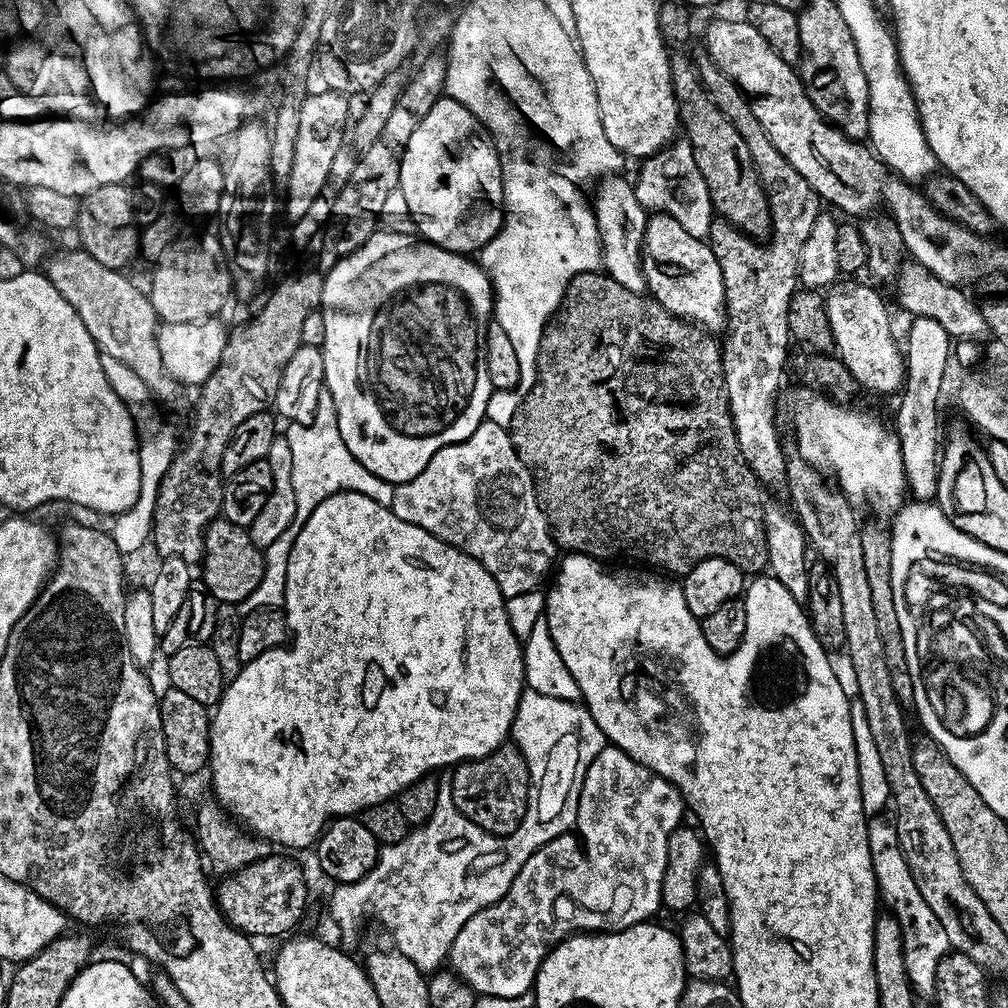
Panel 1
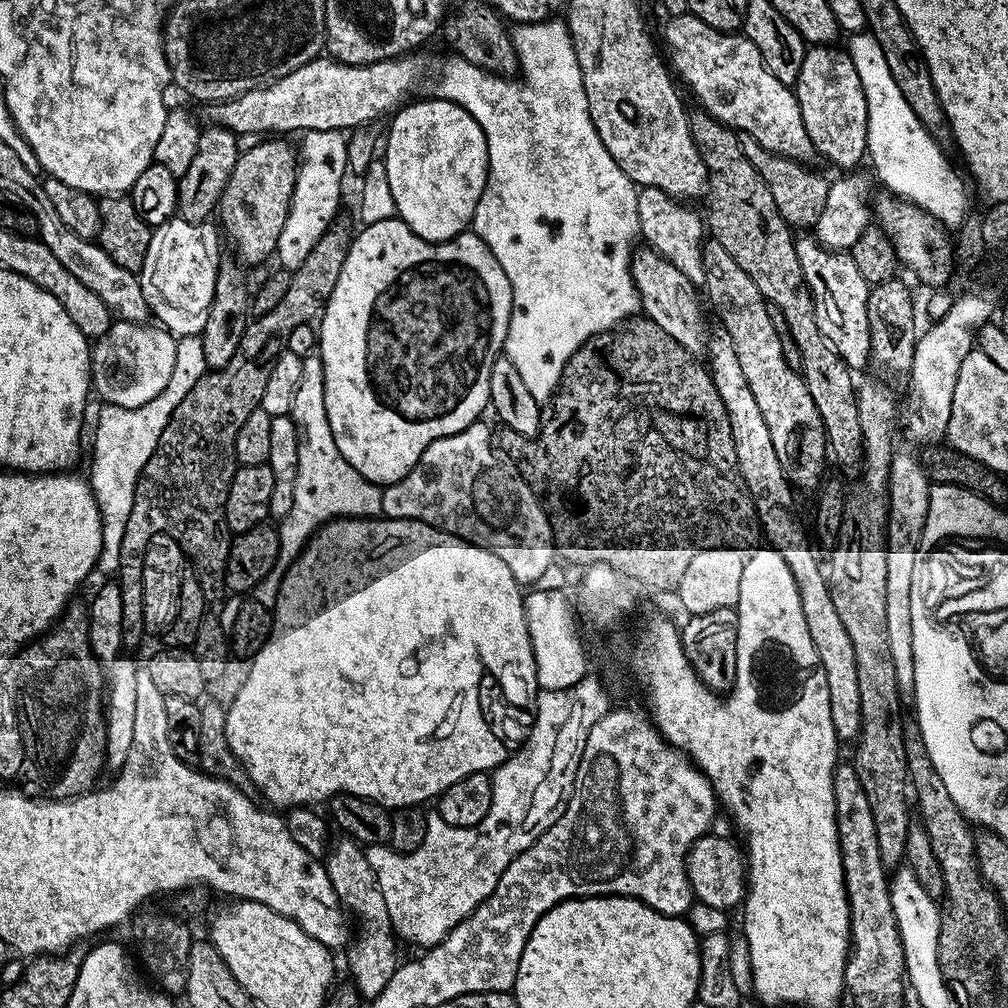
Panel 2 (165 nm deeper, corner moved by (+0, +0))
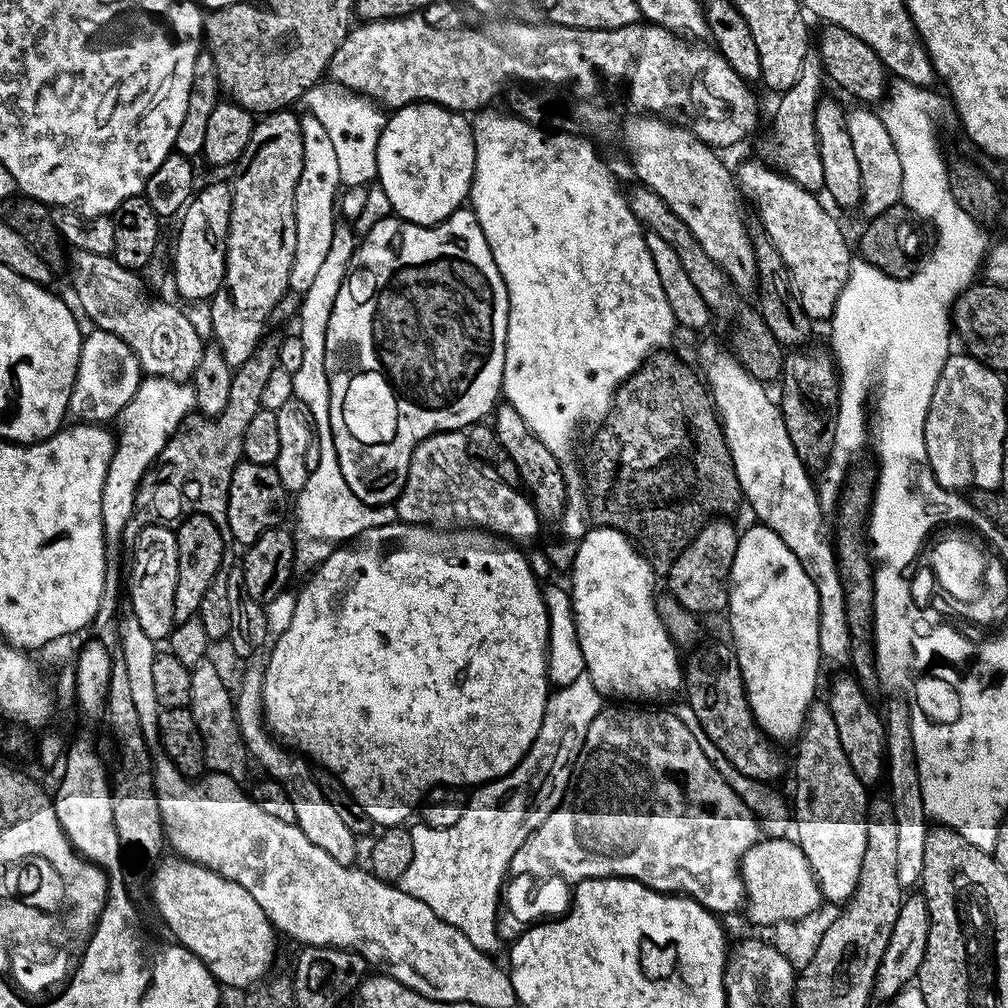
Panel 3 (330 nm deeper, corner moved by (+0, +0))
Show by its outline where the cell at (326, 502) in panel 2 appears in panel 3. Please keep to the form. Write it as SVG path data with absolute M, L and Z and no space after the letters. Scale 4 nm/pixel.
M337 219L334 226L334 238L330 238L330 251L322 261L314 277L310 290L302 294L301 308L298 315L298 334L302 338L302 363L299 370L292 373L292 395L301 400L308 408L308 419L314 429L314 463L311 465L306 486L295 493L294 516L296 512L297 573L311 573L337 548L355 541L357 536L366 530L377 528L383 524L395 524L398 517L392 504L367 504L346 486L346 478L342 478L342 470L338 466L338 454L334 450L334 434L330 426L330 382L326 374L326 326L330 322L330 314L334 310L334 298L338 298L338 290L342 290L342 282L347 278L352 267L352 255L356 252L358 237L353 225Z

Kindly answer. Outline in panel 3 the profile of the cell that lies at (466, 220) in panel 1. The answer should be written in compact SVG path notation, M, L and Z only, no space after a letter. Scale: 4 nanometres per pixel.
M407 104L387 117L385 128L378 138L376 180L380 188L386 190L393 213L400 219L415 224L440 224L469 199L475 161L472 126L467 115L439 108L436 104Z

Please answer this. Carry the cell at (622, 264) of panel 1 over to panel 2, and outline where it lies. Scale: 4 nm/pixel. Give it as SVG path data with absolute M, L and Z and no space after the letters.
M640 247L632 253L632 277L640 295L643 315L662 326L662 330L666 330L666 334L670 334L670 338L674 338L674 342L678 342L687 352L703 353L710 333L704 329L705 305L702 300L700 305L700 300L696 297L697 285L691 284L669 260L662 258L654 249Z

